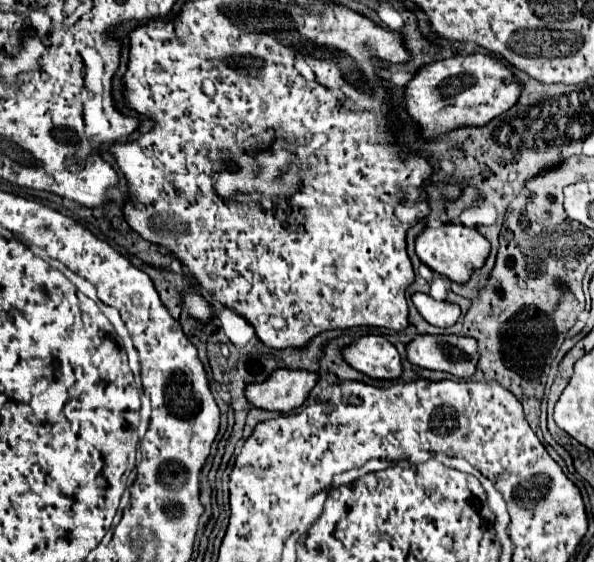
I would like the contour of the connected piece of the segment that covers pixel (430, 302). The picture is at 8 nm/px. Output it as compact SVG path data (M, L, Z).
M413 293L411 299L417 311L423 315L423 319L437 327L451 327L461 315L461 309L457 303L437 301L427 293Z

